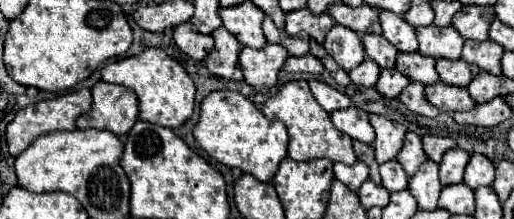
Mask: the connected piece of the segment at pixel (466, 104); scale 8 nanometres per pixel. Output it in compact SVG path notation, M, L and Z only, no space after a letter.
M442 81L426 85L426 99L440 111L468 111L476 105L468 89L456 89L456 85L444 85Z

